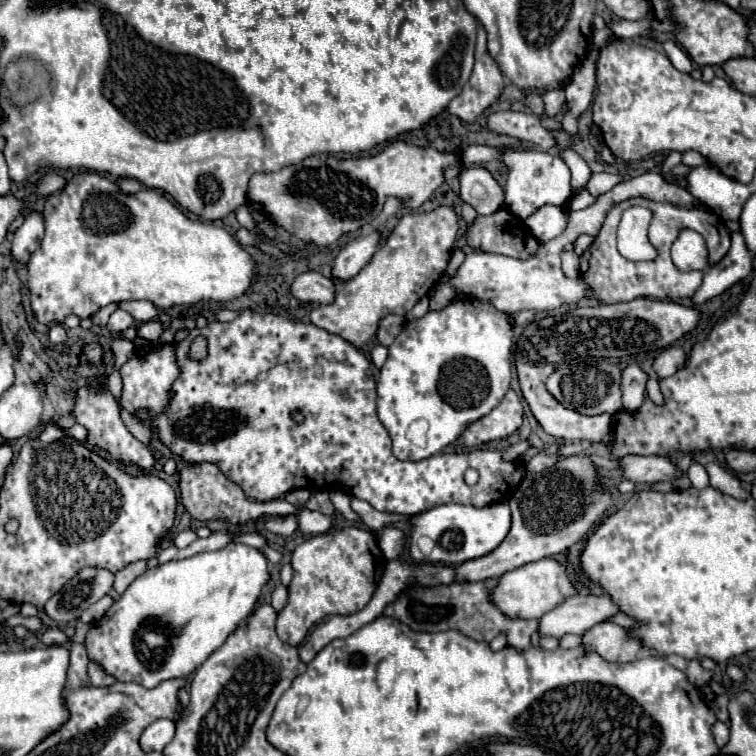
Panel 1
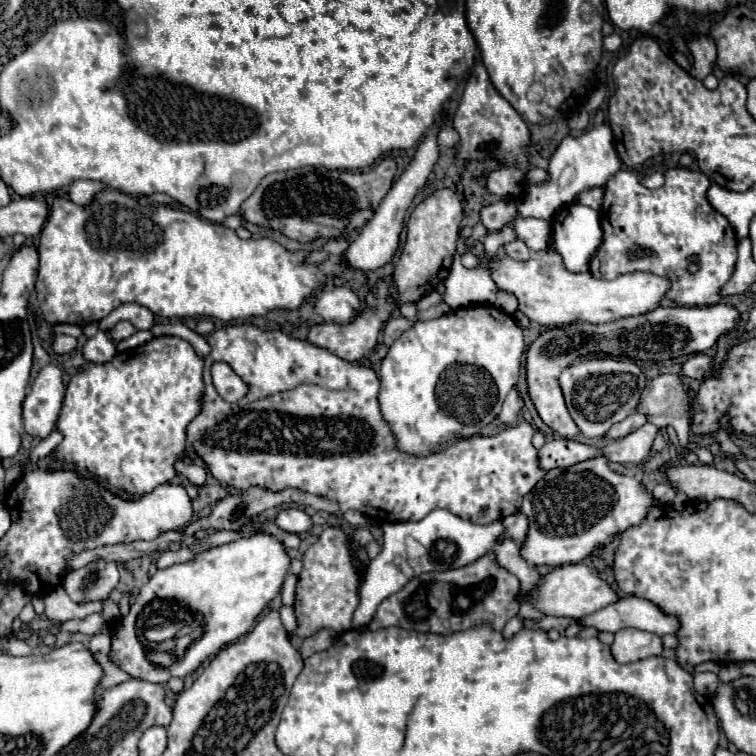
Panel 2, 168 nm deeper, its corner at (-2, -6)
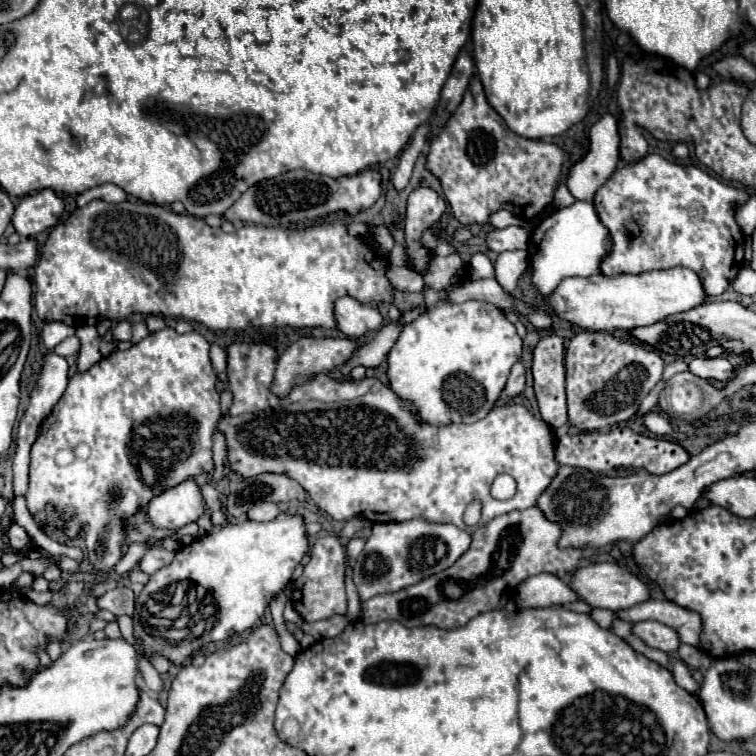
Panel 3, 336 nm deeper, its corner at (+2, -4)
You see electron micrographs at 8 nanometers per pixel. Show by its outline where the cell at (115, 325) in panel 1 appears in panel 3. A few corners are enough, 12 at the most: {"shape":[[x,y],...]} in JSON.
{"shape":[[121,320],[111,334],[117,342],[131,340],[131,324]]}

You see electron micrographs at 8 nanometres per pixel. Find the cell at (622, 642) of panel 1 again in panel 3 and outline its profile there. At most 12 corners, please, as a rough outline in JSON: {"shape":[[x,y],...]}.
{"shape":[[635,622],[631,632],[647,646],[675,652],[679,636],[659,622]]}

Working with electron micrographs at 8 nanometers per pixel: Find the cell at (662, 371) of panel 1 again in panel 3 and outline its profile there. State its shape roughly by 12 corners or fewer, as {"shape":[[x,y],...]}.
{"shape":[[693,358],[689,372],[705,380],[733,378],[727,358]]}

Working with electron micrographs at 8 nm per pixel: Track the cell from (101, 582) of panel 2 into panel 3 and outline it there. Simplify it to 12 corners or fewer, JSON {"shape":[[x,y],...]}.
{"shape":[[151,332],[69,378],[31,448],[27,508],[121,518],[213,470],[209,342]]}

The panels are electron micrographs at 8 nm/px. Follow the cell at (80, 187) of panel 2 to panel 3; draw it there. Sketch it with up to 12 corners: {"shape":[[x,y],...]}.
{"shape":[[99,184],[77,196],[77,206],[95,198],[105,202],[127,200],[127,194],[115,184]]}

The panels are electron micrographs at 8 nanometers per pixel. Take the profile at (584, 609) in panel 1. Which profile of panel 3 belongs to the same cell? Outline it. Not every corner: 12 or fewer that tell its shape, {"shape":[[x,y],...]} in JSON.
{"shape":[[649,598],[619,610],[631,624],[673,626],[681,642],[699,644],[699,614],[669,600]]}

